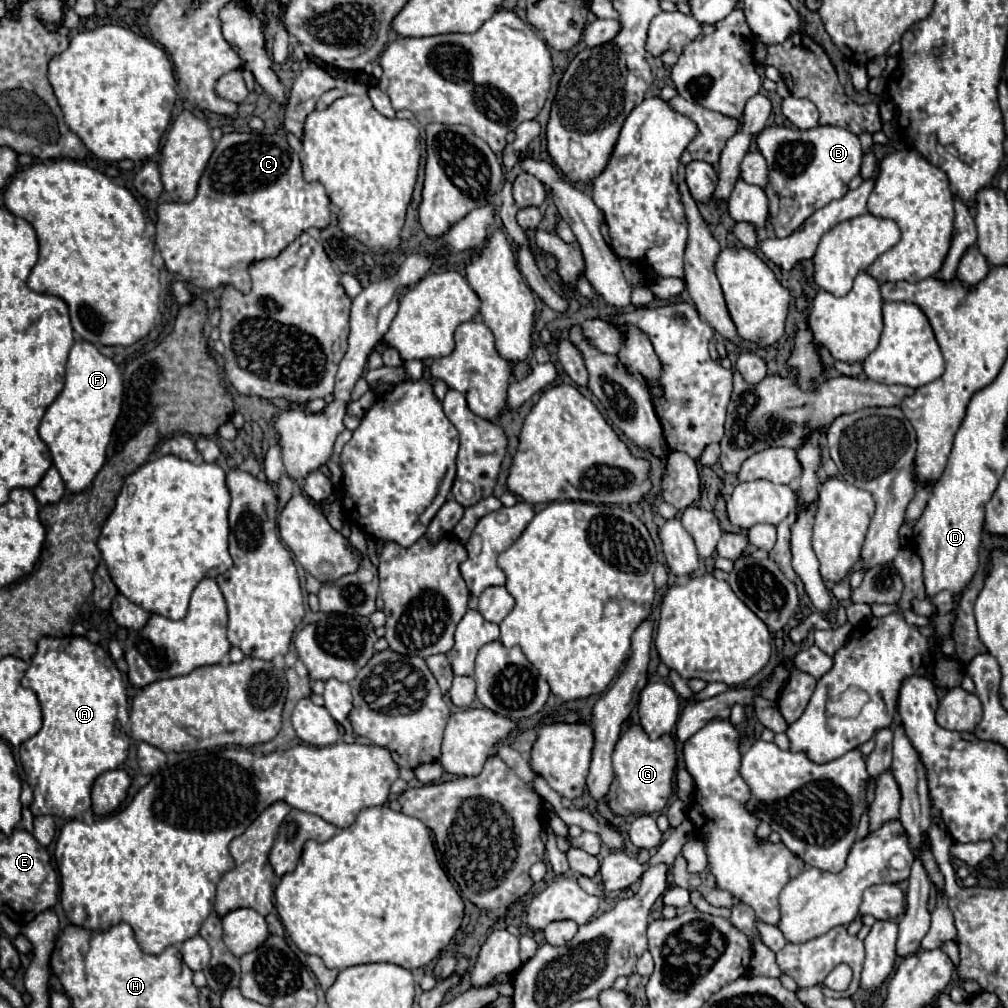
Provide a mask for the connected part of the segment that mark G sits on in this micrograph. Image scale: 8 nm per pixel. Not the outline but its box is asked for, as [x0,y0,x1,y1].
[606,725,676,817]

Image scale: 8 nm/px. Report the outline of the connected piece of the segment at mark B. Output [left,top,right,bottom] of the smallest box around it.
[756,125,864,239]

